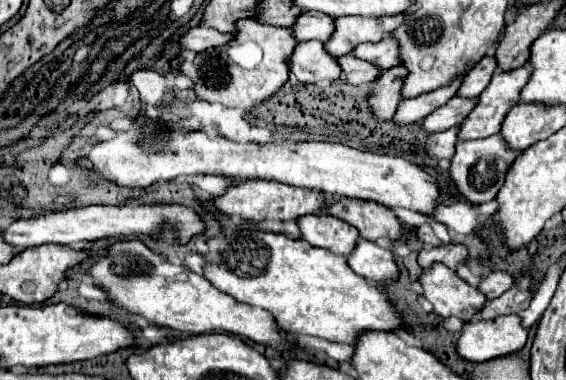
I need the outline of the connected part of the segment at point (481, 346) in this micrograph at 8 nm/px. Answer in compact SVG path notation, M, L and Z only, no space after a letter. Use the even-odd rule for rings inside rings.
M505 315L493 321L471 321L471 323L465 323L465 329L457 341L457 351L467 361L475 361L475 363L489 361L495 357L503 357L503 355L521 351L527 343L527 337L529 337L529 329L523 327L519 315Z

